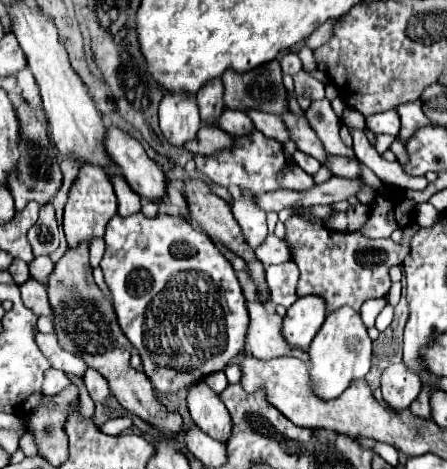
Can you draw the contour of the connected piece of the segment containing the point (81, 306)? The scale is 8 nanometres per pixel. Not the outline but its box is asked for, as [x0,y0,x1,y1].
[19,245,185,437]

